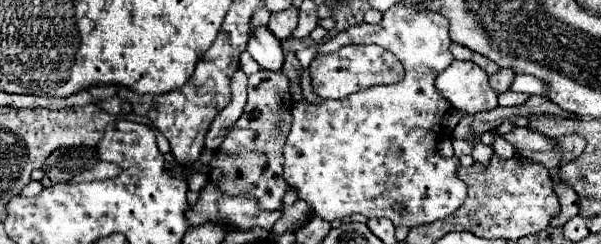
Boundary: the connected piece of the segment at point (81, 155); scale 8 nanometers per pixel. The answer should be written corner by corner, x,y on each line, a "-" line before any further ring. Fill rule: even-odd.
75,147
75,149
57,149
43,163
43,187
65,183
81,171
91,169
99,163
95,147

